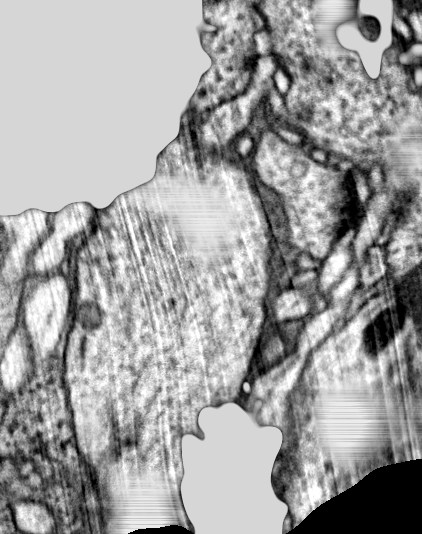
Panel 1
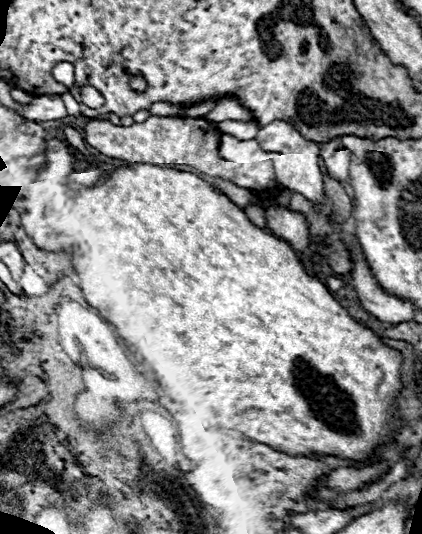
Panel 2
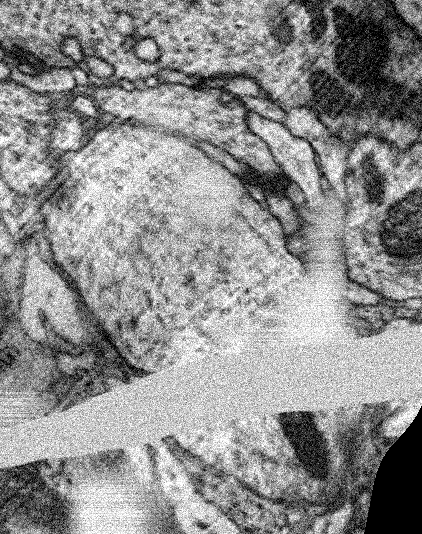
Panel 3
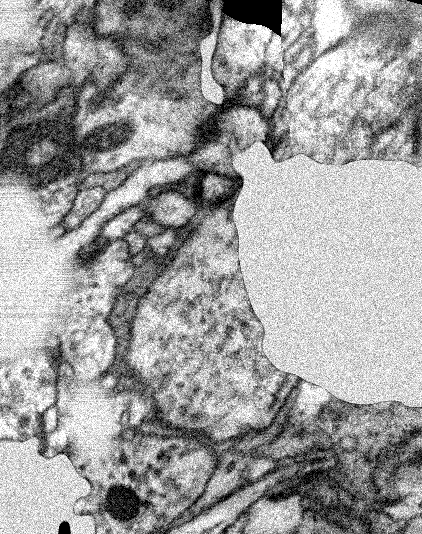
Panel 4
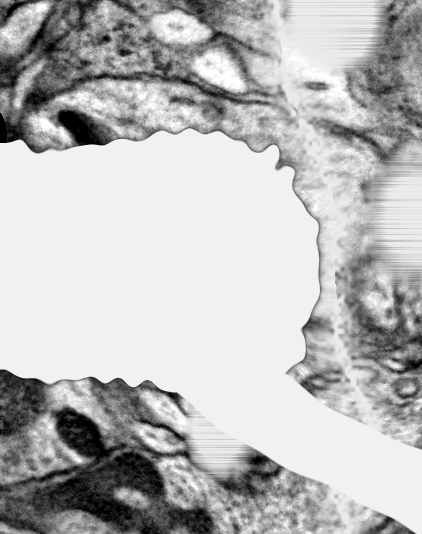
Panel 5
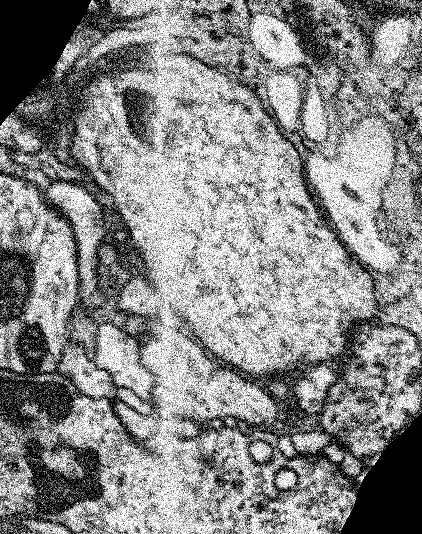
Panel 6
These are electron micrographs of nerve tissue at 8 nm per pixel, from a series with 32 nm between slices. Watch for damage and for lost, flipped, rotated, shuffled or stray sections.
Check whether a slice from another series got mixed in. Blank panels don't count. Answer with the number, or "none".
none

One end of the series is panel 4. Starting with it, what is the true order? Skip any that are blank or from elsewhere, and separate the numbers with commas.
4, 1, 5, 6, 2, 3

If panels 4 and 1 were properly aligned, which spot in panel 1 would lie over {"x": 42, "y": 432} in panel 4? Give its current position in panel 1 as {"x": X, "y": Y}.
{"x": 283, "y": 65}

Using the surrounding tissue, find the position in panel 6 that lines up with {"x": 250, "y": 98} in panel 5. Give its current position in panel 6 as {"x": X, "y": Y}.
{"x": 290, "y": 137}

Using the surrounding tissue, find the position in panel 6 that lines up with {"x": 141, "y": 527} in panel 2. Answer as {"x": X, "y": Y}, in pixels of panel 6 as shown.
{"x": 356, "y": 23}

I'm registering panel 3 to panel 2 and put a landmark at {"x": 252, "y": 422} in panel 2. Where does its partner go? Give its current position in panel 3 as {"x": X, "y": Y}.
{"x": 257, "y": 474}

